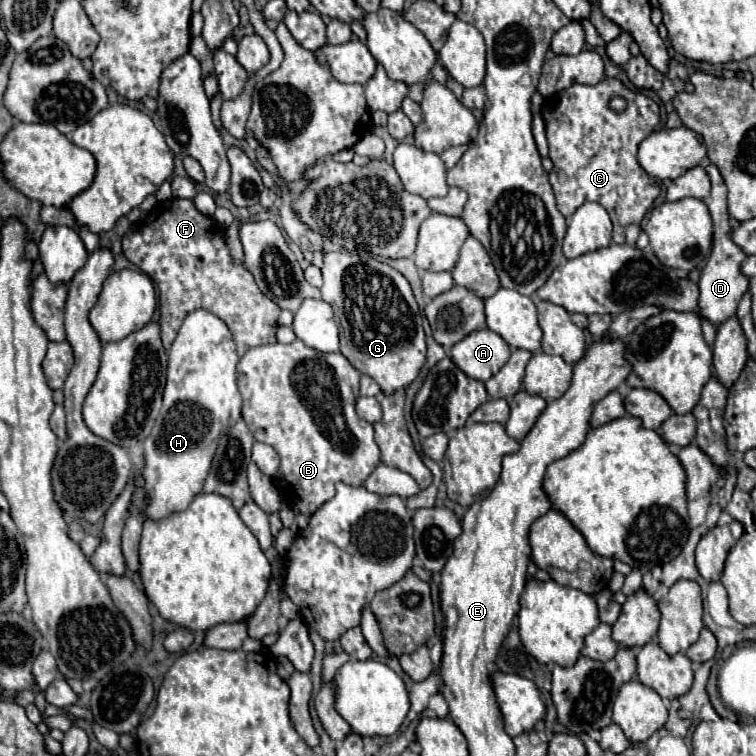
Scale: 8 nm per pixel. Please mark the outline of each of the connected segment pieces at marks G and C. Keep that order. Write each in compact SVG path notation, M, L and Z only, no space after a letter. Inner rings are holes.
M328 252L322 264L322 300L334 308L340 328L340 352L360 372L378 382L384 394L408 388L426 362L422 314L408 280L368 252Z
M604 78L594 86L584 84L572 84L570 88L556 92L554 96L544 100L542 116L546 122L546 136L550 144L550 160L554 162L554 170L550 172L550 184L554 188L558 210L564 218L570 218L576 208L580 208L584 202L598 202L606 208L606 212L612 218L614 224L614 242L624 244L624 230L628 224L640 224L650 206L654 204L660 188L658 184L642 170L642 166L636 160L638 144L654 130L654 126L660 122L660 108L658 104L648 98L642 92L632 92L616 78ZM612 98L624 98L628 102L626 110L616 112L610 108Z

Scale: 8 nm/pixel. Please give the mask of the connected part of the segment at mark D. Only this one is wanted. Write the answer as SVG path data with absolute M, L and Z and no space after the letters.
M712 162L708 166L704 166L704 170L710 176L710 182L712 182L712 192L706 198L706 206L712 214L712 220L714 220L714 246L712 246L712 254L708 258L708 264L704 266L702 276L698 280L698 288L700 288L698 308L700 308L702 318L712 322L714 326L720 326L728 318L736 316L738 302L742 300L744 292L748 290L748 280L740 272L740 264L746 258L746 254L730 240L730 224L728 224L730 218L728 218L728 210L726 210L726 194L728 194L726 184L724 184L718 168Z

